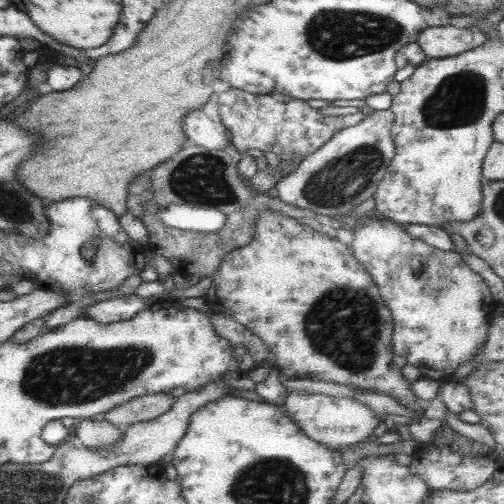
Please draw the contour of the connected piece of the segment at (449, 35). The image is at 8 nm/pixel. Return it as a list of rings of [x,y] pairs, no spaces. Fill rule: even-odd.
[[[452,25],[426,28],[417,34],[415,42],[428,59],[442,59],[475,48],[485,41],[481,31]]]

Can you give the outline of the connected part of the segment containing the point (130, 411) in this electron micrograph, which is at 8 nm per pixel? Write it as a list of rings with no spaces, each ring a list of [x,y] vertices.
[[[170,393],[137,396],[108,410],[101,418],[123,431],[132,424],[157,418],[167,412],[173,402],[174,398]]]

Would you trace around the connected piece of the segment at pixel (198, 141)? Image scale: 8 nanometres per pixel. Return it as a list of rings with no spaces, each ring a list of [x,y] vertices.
[[[211,100],[185,114],[181,126],[186,142],[205,151],[225,148],[229,142],[226,129],[218,119],[215,103]]]

